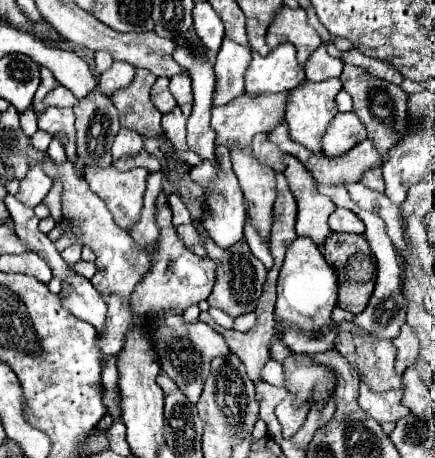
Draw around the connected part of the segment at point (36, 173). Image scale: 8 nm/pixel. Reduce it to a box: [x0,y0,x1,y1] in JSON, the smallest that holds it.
[16,160,52,208]

